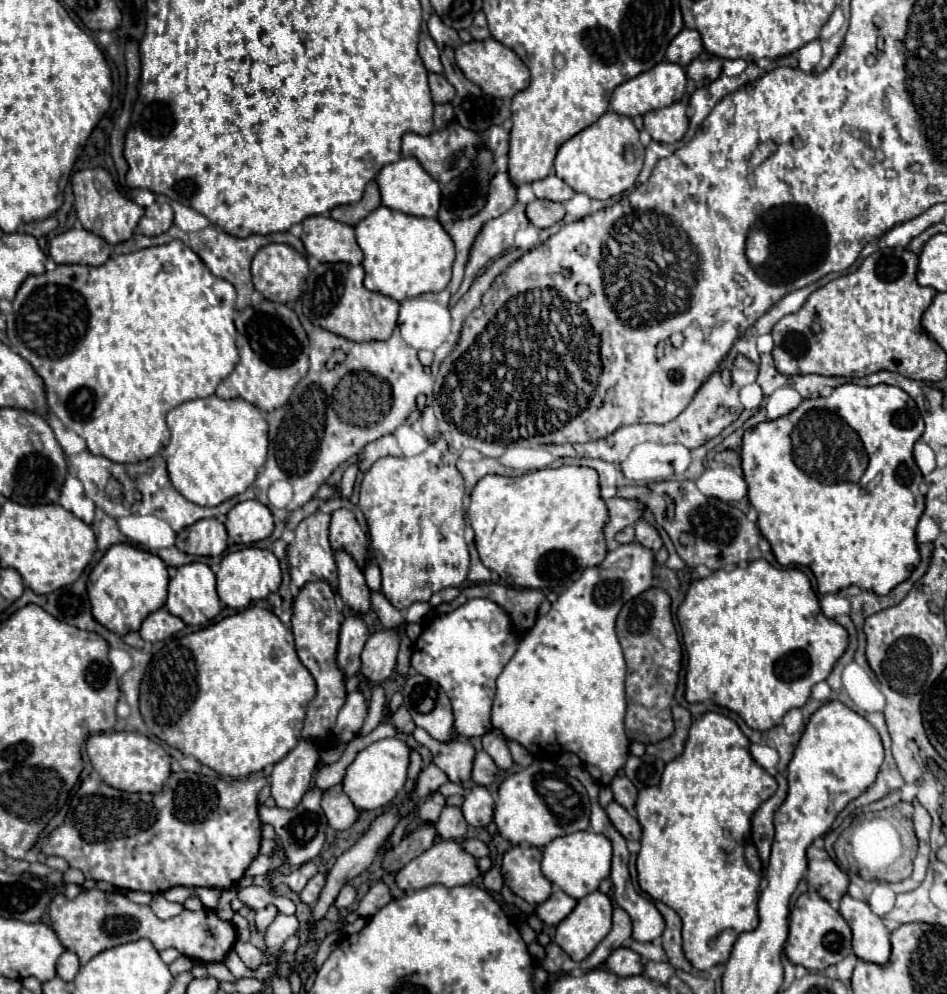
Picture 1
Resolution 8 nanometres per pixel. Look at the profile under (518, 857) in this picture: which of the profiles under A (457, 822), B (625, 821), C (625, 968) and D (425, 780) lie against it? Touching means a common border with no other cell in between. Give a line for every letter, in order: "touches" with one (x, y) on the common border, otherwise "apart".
A: apart
B: apart
C: apart
D: apart

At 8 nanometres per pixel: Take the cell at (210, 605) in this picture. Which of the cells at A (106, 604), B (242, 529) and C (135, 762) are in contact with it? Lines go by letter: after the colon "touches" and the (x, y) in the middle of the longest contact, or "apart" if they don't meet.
A: touches (166, 589)
B: apart
C: apart

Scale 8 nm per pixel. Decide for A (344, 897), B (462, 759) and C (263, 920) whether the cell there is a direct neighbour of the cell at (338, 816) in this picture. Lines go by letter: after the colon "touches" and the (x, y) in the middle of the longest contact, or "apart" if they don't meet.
A: apart
B: apart
C: apart

